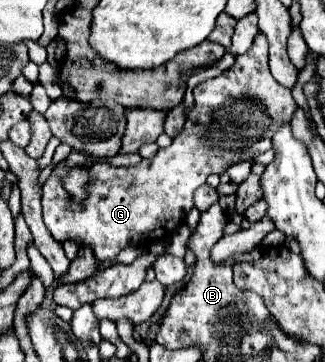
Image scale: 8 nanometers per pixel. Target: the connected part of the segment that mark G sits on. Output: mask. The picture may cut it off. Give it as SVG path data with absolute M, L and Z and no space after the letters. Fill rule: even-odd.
M257 35L253 41L253 47L235 59L235 63L229 67L227 73L221 73L215 79L203 81L193 89L195 107L191 109L187 123L183 131L173 139L173 143L165 149L159 149L155 157L141 159L137 167L111 167L107 163L91 165L91 183L89 183L89 197L81 207L69 209L69 195L61 187L61 175L57 173L69 173L65 163L55 165L53 175L43 185L43 219L47 229L57 241L63 239L77 239L83 245L91 245L99 261L113 261L125 247L141 247L147 245L153 237L153 241L167 239L173 235L173 231L185 221L187 213L193 209L193 191L205 183L205 179L211 173L225 173L233 163L241 163L247 159L253 159L267 149L271 149L271 139L277 133L277 129L291 121L293 111L297 109L295 99L291 97L291 91L285 91L273 75L269 73L269 51L267 51L267 39L265 35Z

